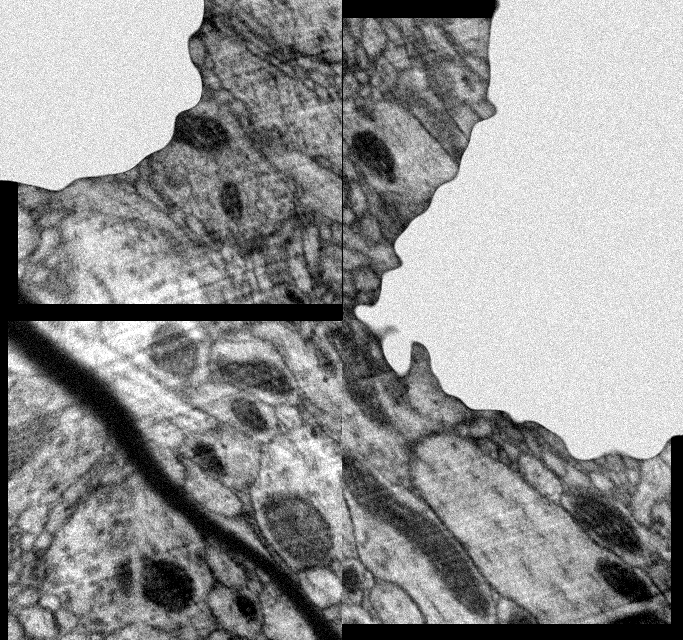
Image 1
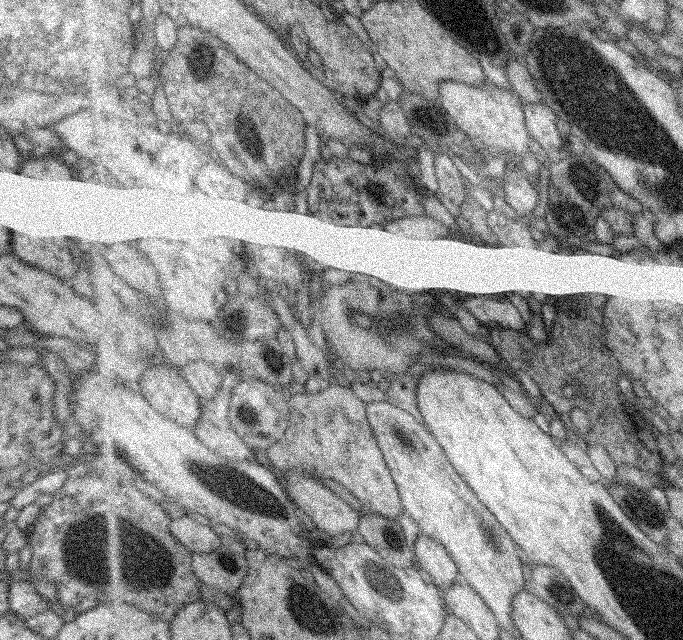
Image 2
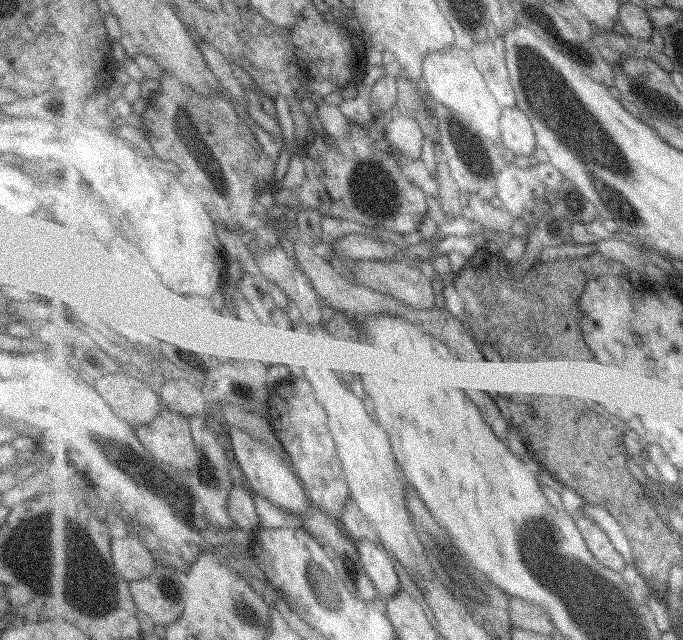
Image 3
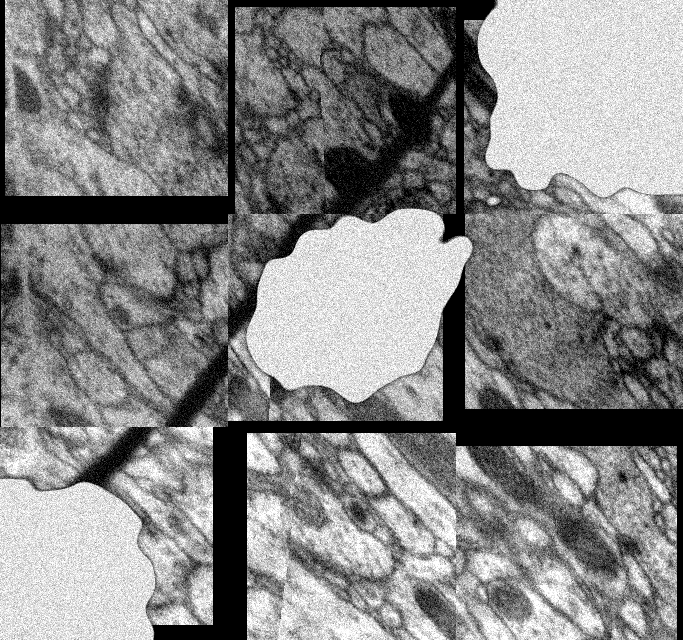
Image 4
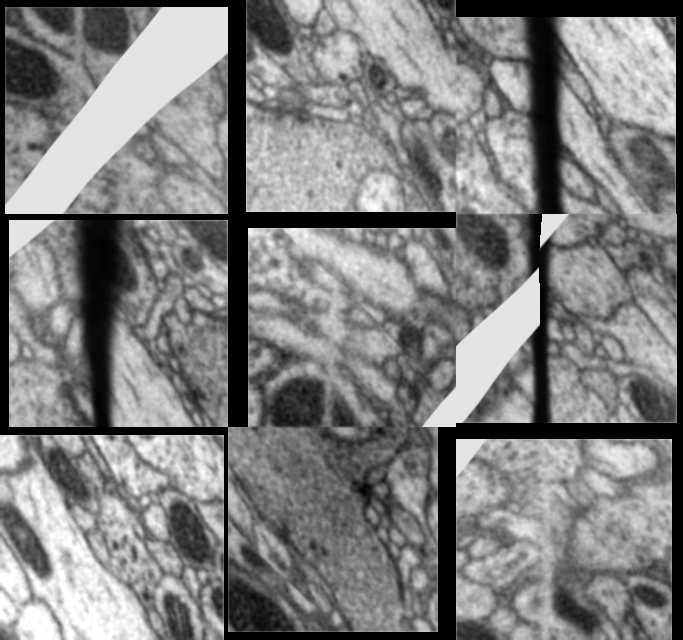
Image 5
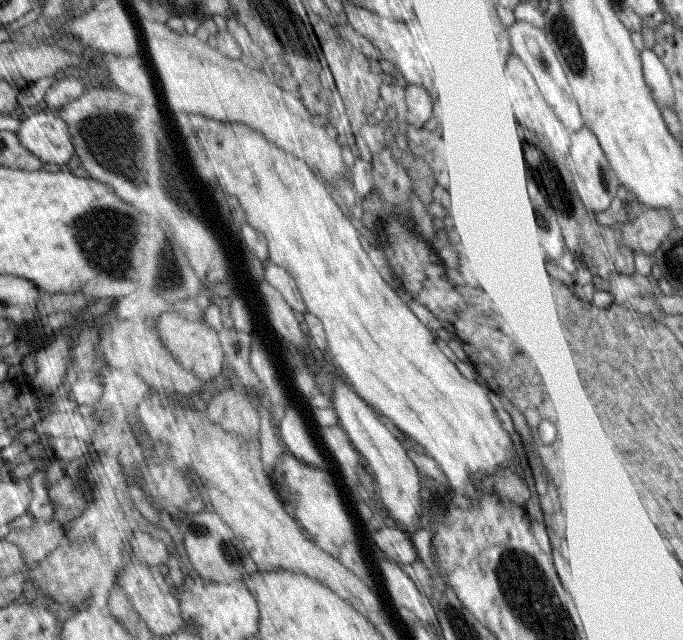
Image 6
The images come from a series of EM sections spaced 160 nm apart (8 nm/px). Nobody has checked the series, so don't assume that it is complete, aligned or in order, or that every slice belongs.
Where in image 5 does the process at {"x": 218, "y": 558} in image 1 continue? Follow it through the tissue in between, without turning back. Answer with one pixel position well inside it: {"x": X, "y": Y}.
{"x": 610, "y": 593}

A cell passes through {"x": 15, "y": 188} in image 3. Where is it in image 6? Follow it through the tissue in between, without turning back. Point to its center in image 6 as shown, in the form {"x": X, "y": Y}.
{"x": 45, "y": 136}

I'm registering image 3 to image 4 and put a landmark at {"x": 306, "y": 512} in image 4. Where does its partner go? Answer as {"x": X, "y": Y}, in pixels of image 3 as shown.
{"x": 320, "y": 584}

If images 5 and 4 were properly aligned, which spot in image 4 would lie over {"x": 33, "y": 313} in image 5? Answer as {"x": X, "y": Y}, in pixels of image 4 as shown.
{"x": 156, "y": 275}

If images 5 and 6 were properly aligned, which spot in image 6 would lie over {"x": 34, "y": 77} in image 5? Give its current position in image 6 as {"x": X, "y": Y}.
{"x": 106, "y": 251}

